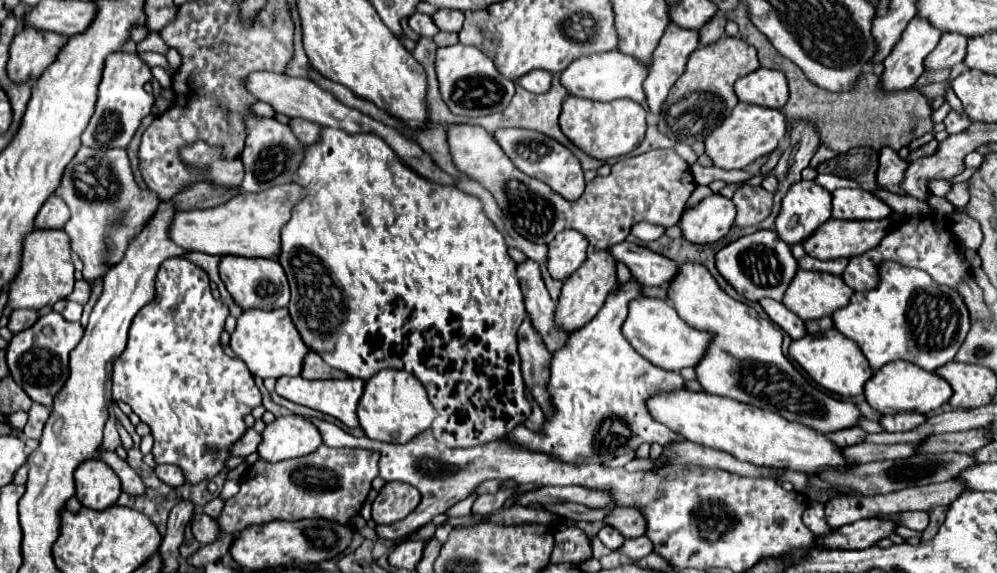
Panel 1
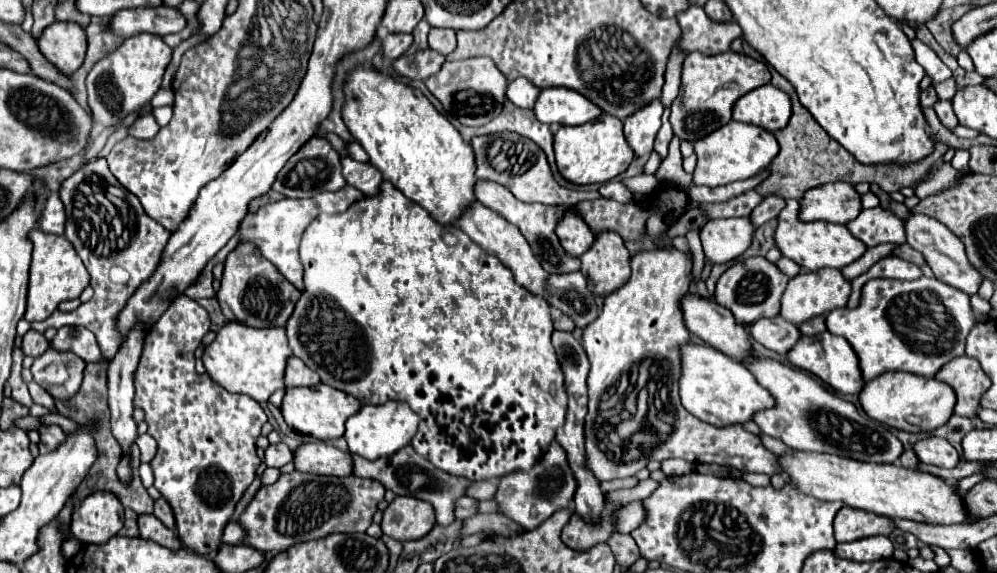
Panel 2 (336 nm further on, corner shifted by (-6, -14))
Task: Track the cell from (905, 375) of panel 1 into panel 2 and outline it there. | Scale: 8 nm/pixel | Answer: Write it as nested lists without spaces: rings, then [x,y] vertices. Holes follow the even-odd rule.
[[[887,372],[865,382],[859,392],[859,404],[867,416],[897,430],[931,432],[943,426],[953,414],[955,392],[947,382],[939,382],[937,378],[925,378],[911,372]]]

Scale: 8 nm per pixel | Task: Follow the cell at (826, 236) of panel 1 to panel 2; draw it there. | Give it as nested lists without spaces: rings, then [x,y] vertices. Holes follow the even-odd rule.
[[[787,200],[787,206],[781,210],[781,214],[777,216],[777,230],[775,230],[775,242],[779,252],[797,262],[803,270],[815,272],[819,268],[845,268],[847,264],[859,260],[867,246],[863,246],[863,242],[855,240],[853,234],[849,234],[849,230],[841,224],[831,224],[831,222],[801,222],[799,220],[799,202],[797,200]]]

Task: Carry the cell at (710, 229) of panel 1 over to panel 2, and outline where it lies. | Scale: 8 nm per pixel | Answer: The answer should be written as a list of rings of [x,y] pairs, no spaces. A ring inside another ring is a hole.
[[[749,218],[709,220],[701,230],[705,256],[715,264],[739,258],[753,242],[755,226]]]

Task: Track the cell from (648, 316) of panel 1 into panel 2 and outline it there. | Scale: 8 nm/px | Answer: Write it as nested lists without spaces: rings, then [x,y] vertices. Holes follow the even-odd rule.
[[[685,344],[683,354],[683,374],[681,374],[681,402],[699,420],[713,424],[717,428],[751,422],[759,410],[775,406],[775,398],[757,382],[757,378],[737,360],[725,356],[711,346]]]

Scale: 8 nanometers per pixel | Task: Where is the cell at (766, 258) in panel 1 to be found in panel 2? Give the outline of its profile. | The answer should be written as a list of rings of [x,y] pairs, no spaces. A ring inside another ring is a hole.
[[[761,256],[755,258],[747,258],[743,262],[733,264],[727,272],[721,274],[721,278],[717,280],[717,288],[715,288],[715,302],[719,302],[723,308],[731,310],[731,314],[735,316],[735,320],[739,324],[753,324],[759,318],[769,318],[769,316],[777,316],[779,314],[779,306],[781,306],[781,294],[787,286],[789,278],[777,270],[775,264],[767,262]]]

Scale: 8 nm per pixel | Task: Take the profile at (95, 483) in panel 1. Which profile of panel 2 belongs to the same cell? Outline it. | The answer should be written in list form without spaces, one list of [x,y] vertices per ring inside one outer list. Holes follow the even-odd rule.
[[[95,492],[73,510],[71,532],[83,544],[101,544],[123,526],[123,506],[111,492]]]

